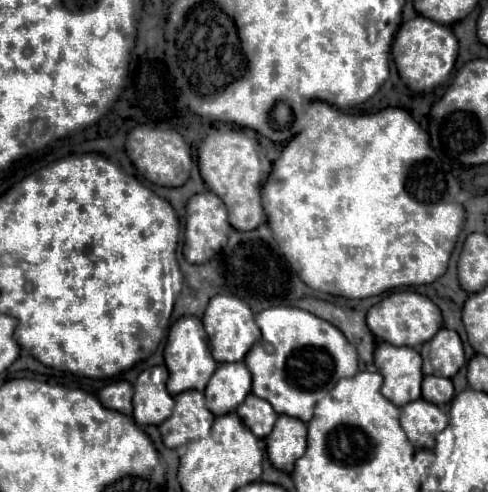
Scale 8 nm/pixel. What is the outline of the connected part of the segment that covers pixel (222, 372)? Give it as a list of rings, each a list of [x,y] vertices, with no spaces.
[[[221,363],[205,389],[207,409],[213,415],[225,415],[237,409],[251,393],[251,373],[243,363]]]

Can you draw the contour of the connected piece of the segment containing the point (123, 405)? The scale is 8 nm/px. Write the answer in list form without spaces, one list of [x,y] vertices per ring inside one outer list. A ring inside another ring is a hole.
[[[121,379],[115,383],[109,383],[107,387],[103,387],[103,391],[99,393],[99,401],[109,407],[115,409],[119,413],[131,415],[133,407],[131,407],[131,397],[133,397],[133,387],[129,381]]]

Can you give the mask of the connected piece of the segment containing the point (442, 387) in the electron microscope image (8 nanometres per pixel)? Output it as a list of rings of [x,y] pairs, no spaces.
[[[423,377],[423,399],[445,407],[453,399],[453,383],[447,377]]]

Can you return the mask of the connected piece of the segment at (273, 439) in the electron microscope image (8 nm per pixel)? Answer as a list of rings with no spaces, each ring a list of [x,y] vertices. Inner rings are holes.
[[[279,415],[277,423],[267,437],[267,455],[275,469],[293,471],[297,457],[305,453],[307,447],[307,425],[301,419]]]

